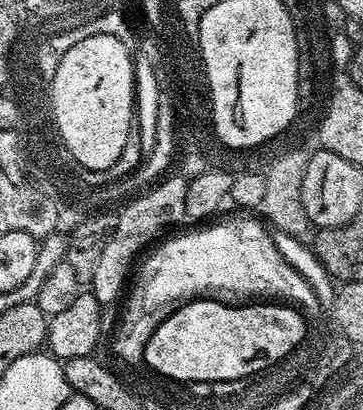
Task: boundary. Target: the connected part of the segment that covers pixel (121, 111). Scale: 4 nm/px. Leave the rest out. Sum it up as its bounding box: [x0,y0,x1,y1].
[54,33,135,164]

